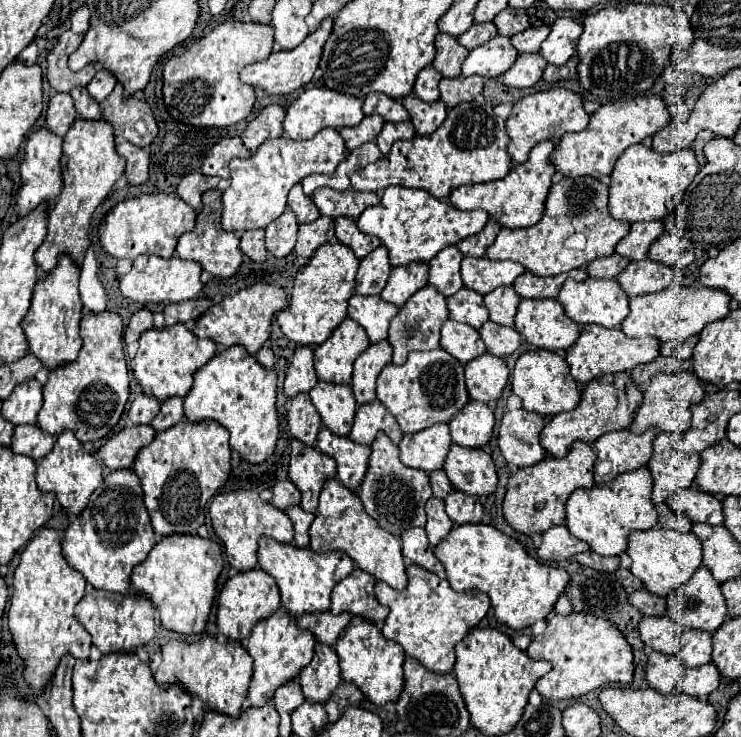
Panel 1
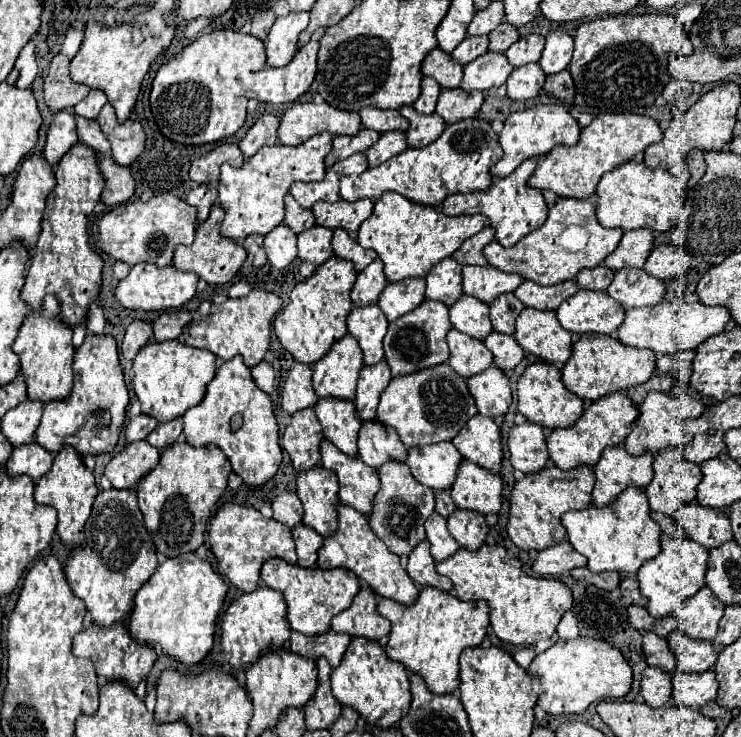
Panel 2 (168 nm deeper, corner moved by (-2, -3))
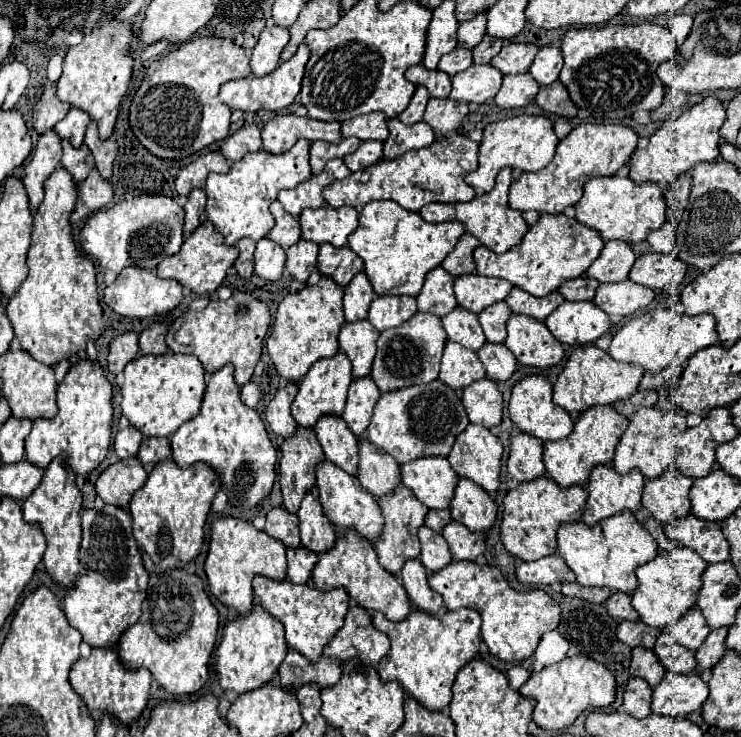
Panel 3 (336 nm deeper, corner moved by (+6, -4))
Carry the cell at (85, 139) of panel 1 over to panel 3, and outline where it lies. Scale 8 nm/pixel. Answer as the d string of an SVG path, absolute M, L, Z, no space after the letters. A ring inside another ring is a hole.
M56 169L44 183L44 201L34 215L32 243L28 251L28 277L22 289L8 301L6 315L12 323L20 347L36 361L56 367L62 359L80 355L88 341L96 341L104 331L102 307L98 301L94 263L76 251L70 233L70 213L76 205L76 185Z

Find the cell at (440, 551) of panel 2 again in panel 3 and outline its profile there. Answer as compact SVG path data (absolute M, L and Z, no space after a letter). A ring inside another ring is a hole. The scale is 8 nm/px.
M422 525L422 529L418 531L418 537L420 537L420 545L422 545L420 561L428 571L436 573L452 561L452 553L448 549L448 543L440 533L434 533L432 529Z

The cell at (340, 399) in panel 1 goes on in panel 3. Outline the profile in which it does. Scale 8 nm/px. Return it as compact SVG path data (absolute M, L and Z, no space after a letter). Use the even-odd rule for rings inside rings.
M322 417L314 427L314 433L326 453L326 459L348 475L358 471L358 437L348 431L346 421L340 417Z

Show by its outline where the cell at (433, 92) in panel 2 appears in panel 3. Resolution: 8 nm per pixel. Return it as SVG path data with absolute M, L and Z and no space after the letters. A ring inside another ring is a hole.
M416 87L416 93L414 93L410 105L398 115L398 119L402 123L406 123L406 125L414 125L414 123L422 121L422 115L424 115L428 99L430 99L430 93L426 91L426 87Z

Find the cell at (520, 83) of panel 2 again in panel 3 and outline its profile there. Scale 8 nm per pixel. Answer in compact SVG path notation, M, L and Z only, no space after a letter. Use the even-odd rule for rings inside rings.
M518 73L518 75L506 75L502 89L494 97L494 103L502 109L518 109L526 107L534 101L540 85L528 75L528 73Z

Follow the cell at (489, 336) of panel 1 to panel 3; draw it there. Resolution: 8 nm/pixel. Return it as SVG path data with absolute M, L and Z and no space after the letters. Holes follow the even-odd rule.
M486 343L480 351L478 351L478 359L482 361L482 365L486 367L486 377L502 383L506 379L512 377L512 373L516 371L516 361L514 355L510 353L510 349L506 349L506 345L490 345Z

